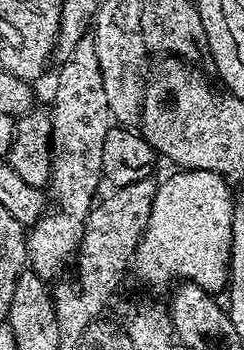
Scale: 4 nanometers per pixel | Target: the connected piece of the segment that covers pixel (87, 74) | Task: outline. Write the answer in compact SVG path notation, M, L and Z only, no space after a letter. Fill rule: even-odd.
M94 36L82 37L77 47L73 47L73 55L69 55L69 59L62 61L58 67L55 106L49 109L53 140L49 197L55 200L59 210L56 213L46 212L30 226L27 233L30 268L47 283L54 282L59 277L58 273L67 264L72 264L79 249L88 210L96 200L95 188L103 177L101 147L105 143L105 135L109 135L113 127L113 118L105 99L105 83L101 83L101 67L97 64Z

